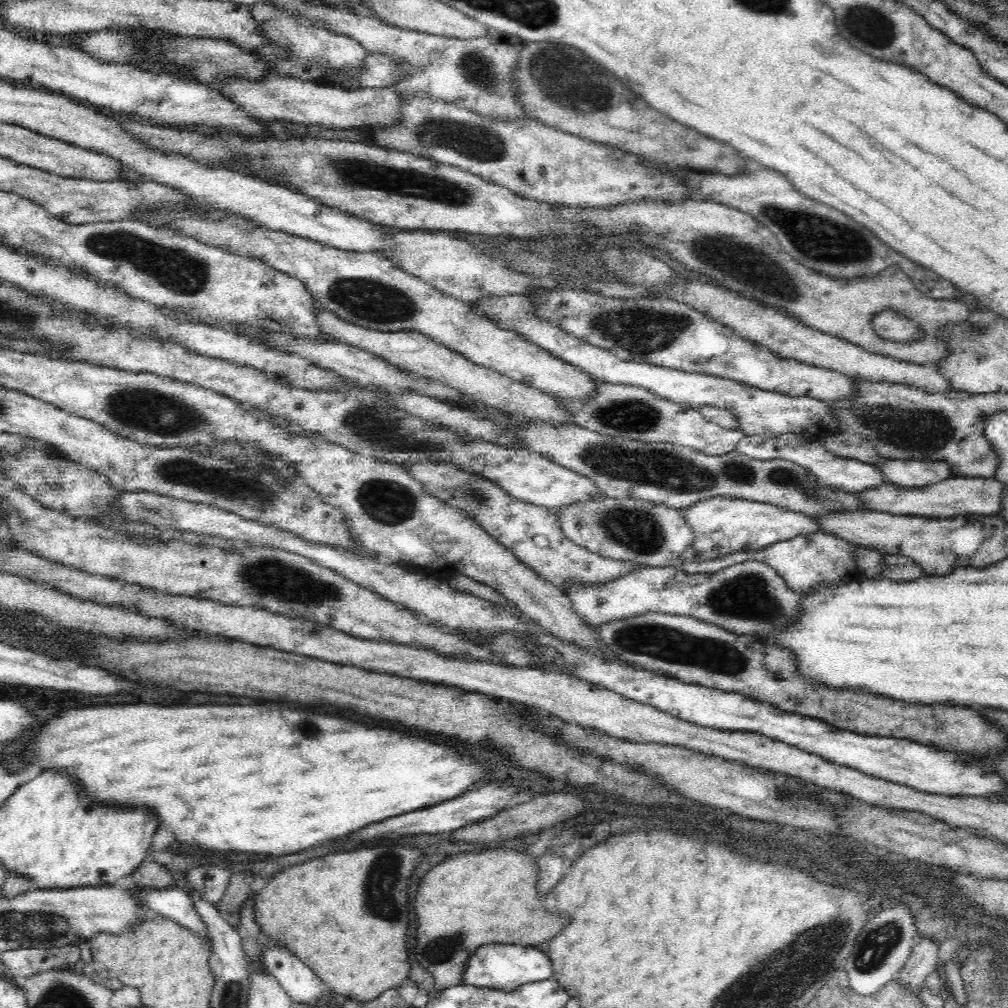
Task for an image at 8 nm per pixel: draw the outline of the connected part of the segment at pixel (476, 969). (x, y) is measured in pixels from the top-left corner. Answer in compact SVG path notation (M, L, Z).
M486 944L480 946L466 962L462 972L460 984L478 987L480 989L494 989L511 993L520 985L538 982L552 977L553 970L550 959L538 946L518 946L504 944Z

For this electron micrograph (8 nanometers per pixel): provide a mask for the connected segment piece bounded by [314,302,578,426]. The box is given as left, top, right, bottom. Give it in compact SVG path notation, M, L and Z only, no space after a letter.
M316 302L314 314L318 315L319 329L322 331L325 339L338 341L339 343L348 344L349 346L368 351L376 355L376 357L388 363L392 363L393 366L401 368L403 372L407 372L407 374L413 376L413 378L425 378L426 380L429 380L429 382L440 382L441 384L448 385L448 387L452 387L452 389L460 391L460 393L464 393L466 397L470 398L470 401L478 403L482 402L492 408L497 408L497 410L514 414L516 417L523 416L526 420L550 422L550 425L552 426L566 426L570 423L572 423L572 425L578 425L571 420L571 413L567 412L565 406L561 406L561 402L557 402L557 397L554 395L542 392L534 387L524 385L523 383L515 382L494 370L478 366L471 360L468 360L463 354L450 350L446 346L440 345L438 342L432 341L430 337L426 337L426 335L418 333L418 331L404 330L399 332L385 332L364 329L338 319L338 316L335 316L332 312L328 311L326 307Z

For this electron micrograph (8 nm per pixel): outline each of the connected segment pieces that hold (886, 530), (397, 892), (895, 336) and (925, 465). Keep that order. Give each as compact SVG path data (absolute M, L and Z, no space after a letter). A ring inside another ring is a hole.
M858 510L858 511L846 511L845 513L826 513L817 519L818 525L821 526L822 532L826 534L834 534L843 540L852 542L856 546L868 547L868 549L876 549L885 554L898 554L911 558L914 563L918 564L924 574L950 574L950 570L954 569L954 566L968 566L972 567L972 564L976 562L976 556L958 556L954 550L952 550L952 538L950 534L960 530L962 528L962 538L964 538L964 528L970 524L970 528L978 528L978 522L974 522L972 516L956 515L950 520L944 520L944 518L928 518L920 516L904 516L893 515L890 513L883 513L878 511Z
M388 842L388 844L380 844L376 848L364 848L364 850L356 850L356 852L342 852L342 854L330 854L324 858L316 858L310 862L304 862L300 866L292 866L276 876L272 876L272 880L268 881L268 886L262 888L260 892L254 896L253 914L255 922L260 927L261 936L268 939L268 943L276 943L280 947L290 951L294 957L301 960L306 966L309 966L316 976L324 981L329 990L334 994L340 995L344 1000L356 1000L356 1002L370 1002L379 994L387 990L394 989L402 984L402 980L408 978L410 971L410 963L406 959L406 930L410 926L408 914L410 914L410 906L408 902L408 878L412 874L412 870L420 864L422 854L416 848L410 846L400 846L396 842Z
M887 308L876 315L872 320L872 326L876 335L890 342L919 343L926 336L919 323L903 318L894 308Z
M886 459L878 462L879 472L887 482L906 487L908 489L919 489L938 481L945 481L958 477L951 470L951 466L943 461Z

